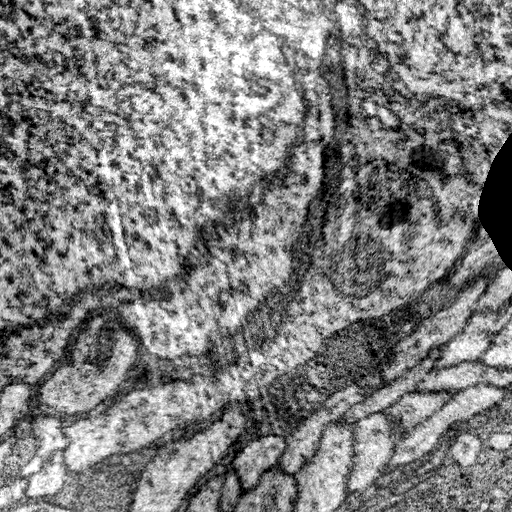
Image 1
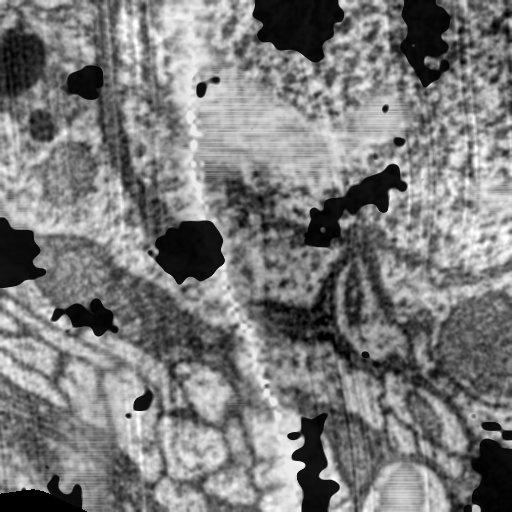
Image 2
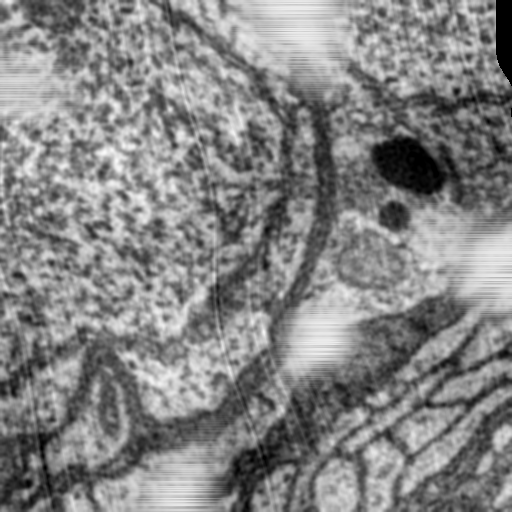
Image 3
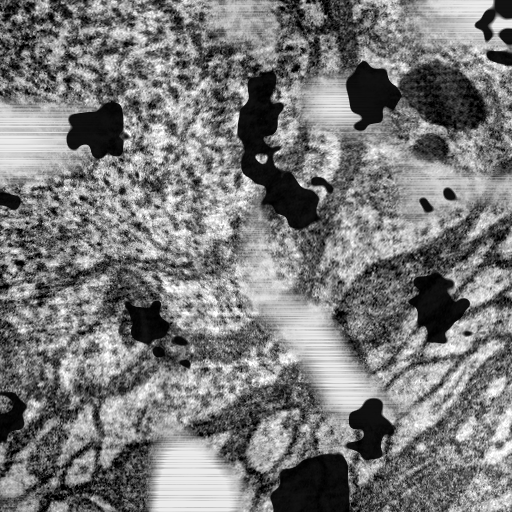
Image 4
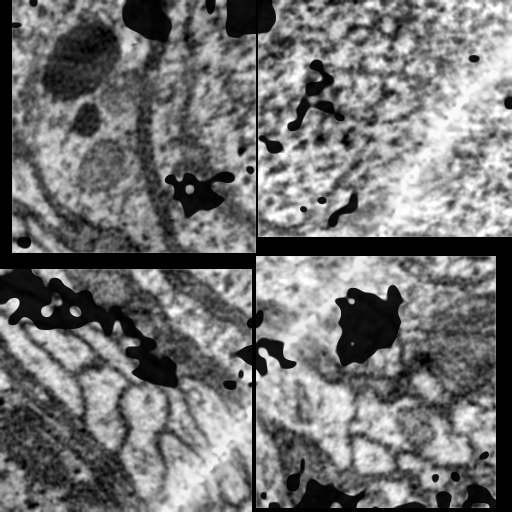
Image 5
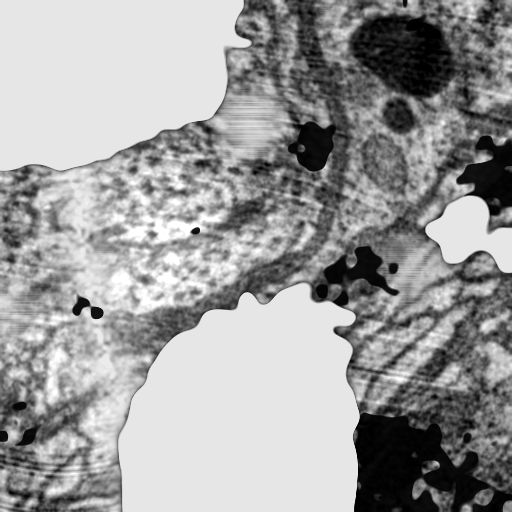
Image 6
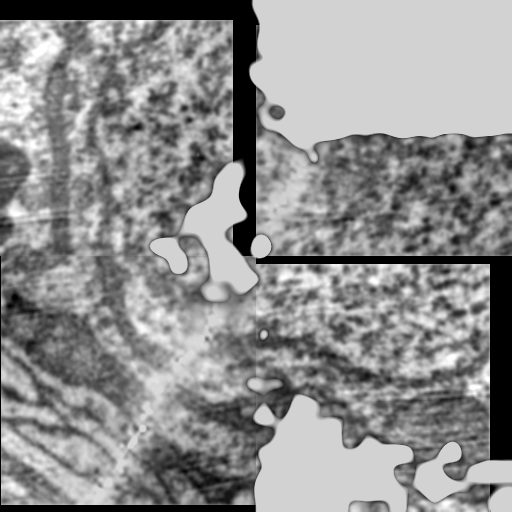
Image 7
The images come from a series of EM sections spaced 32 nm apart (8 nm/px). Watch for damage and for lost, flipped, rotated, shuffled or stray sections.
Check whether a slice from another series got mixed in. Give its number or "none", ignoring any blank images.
none

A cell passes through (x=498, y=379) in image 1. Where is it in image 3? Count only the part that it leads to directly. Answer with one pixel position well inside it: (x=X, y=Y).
(x=468, y=386)

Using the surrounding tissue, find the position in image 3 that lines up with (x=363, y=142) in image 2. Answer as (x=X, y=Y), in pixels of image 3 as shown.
(x=79, y=237)

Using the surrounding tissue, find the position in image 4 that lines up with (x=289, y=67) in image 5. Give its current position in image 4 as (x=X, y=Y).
(x=202, y=139)

